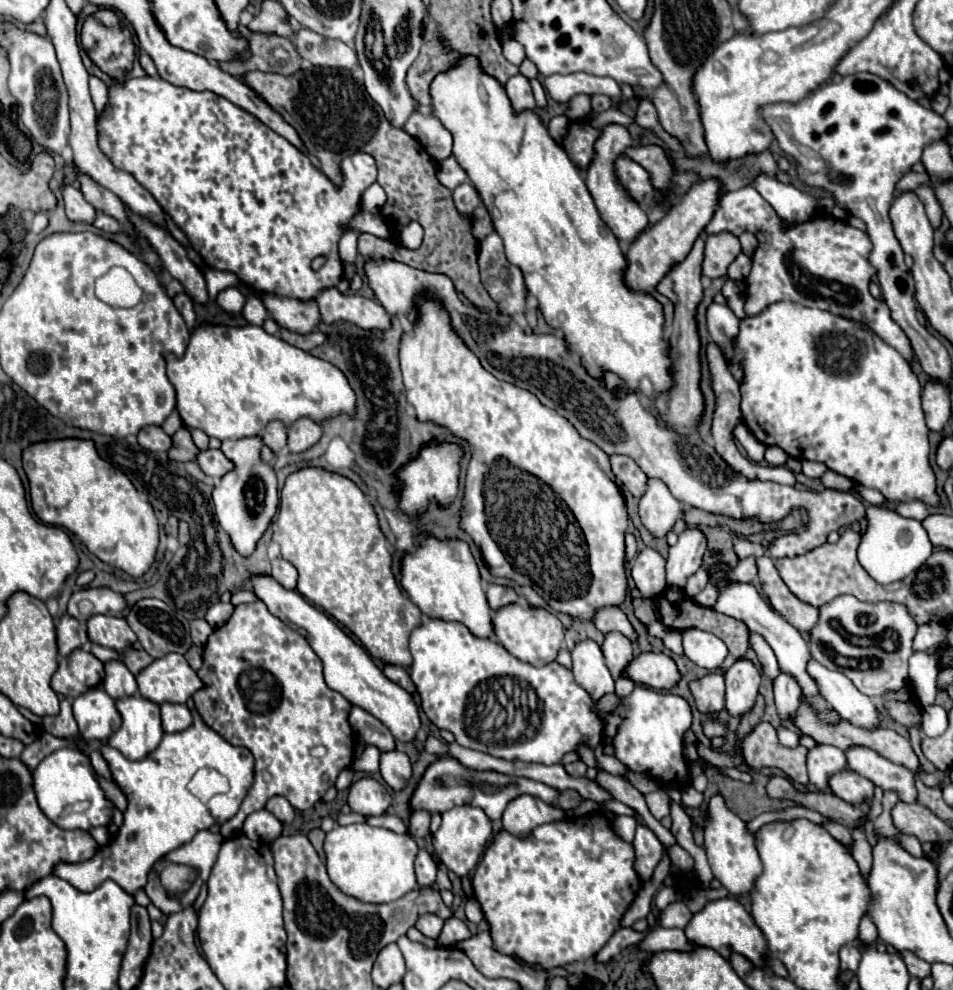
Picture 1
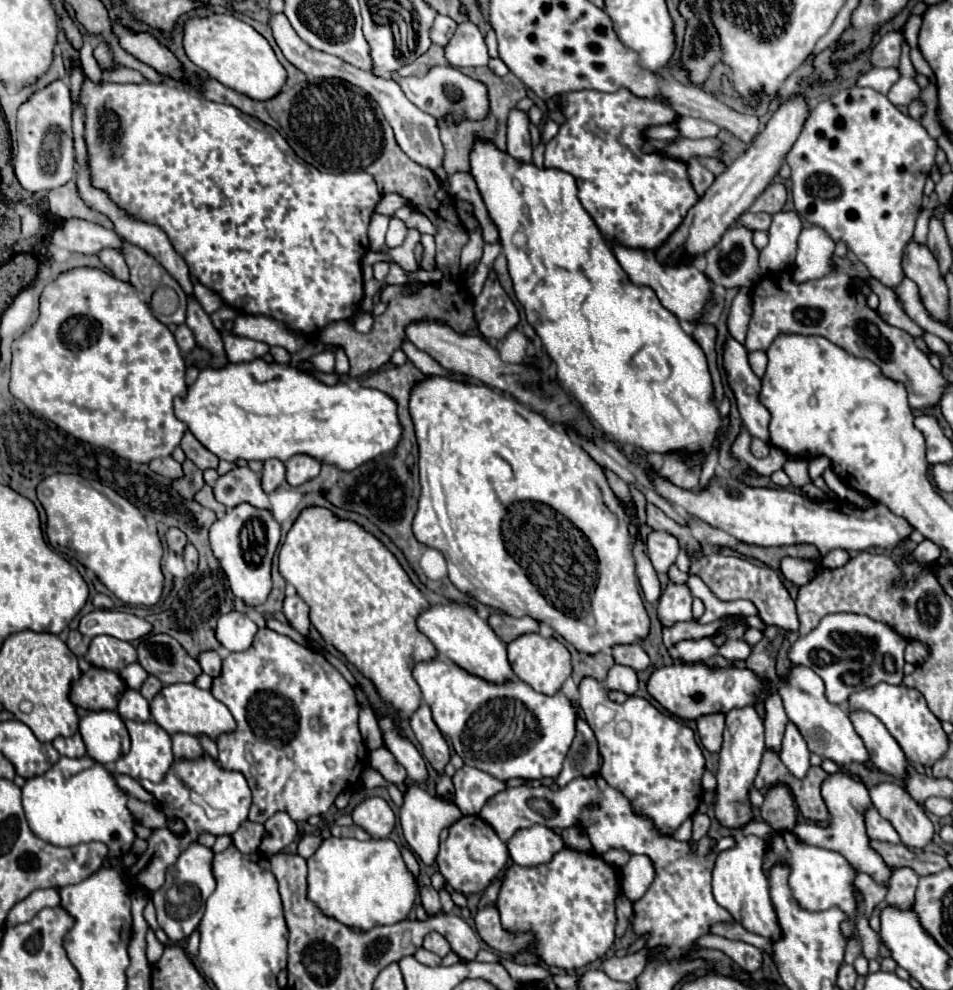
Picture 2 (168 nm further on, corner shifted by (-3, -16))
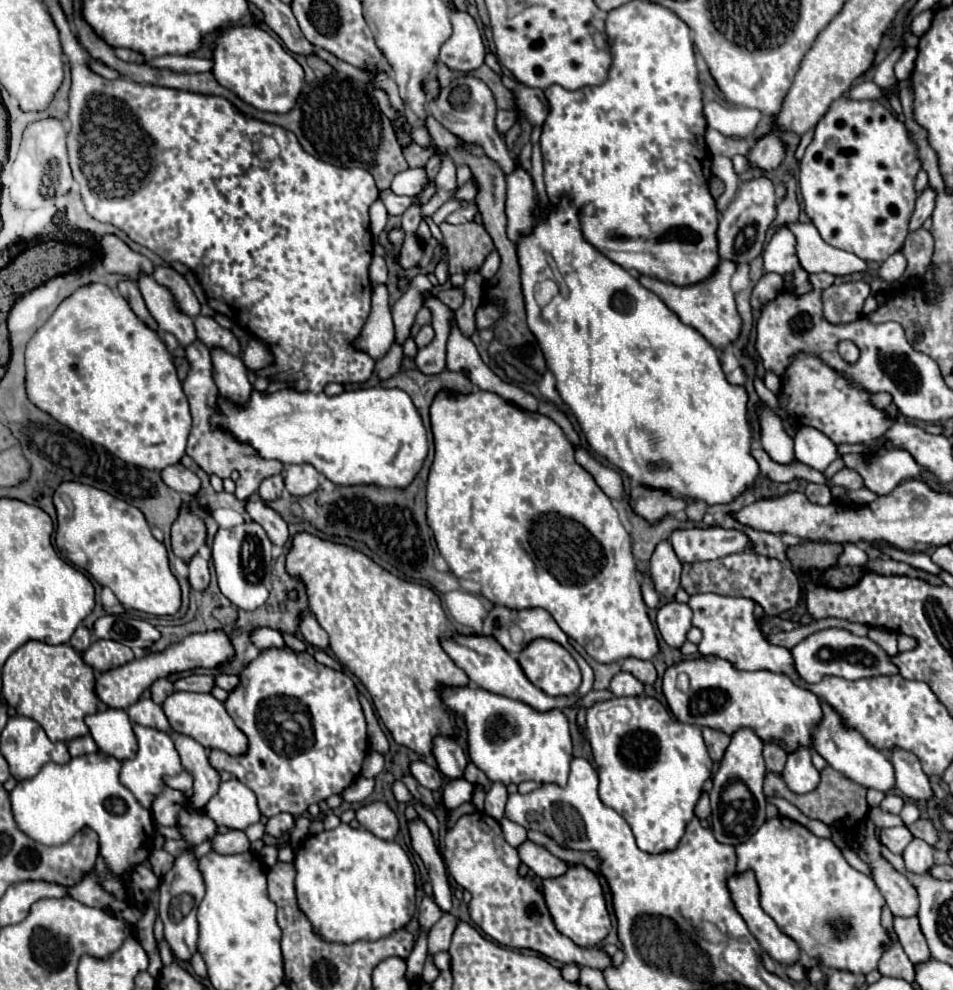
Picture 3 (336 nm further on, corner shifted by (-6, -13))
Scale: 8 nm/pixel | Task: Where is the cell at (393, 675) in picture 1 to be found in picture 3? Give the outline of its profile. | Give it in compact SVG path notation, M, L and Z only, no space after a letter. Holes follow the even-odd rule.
M435 737L433 741L433 753L437 759L437 765L441 773L449 779L459 779L463 777L463 771L469 763L465 751L449 737Z

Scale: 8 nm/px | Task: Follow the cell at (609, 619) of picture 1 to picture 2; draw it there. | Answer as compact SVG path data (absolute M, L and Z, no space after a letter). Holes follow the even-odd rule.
M616 644L612 648L612 656L618 664L632 666L634 670L644 670L650 664L650 658L640 644Z

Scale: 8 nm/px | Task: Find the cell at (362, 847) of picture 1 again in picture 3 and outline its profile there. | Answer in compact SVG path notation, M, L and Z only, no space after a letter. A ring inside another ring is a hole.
M341 823L337 829L321 831L303 839L303 843L295 851L293 865L297 869L297 905L323 941L343 945L351 945L357 941L377 941L381 937L389 937L389 933L397 929L403 929L413 917L409 913L409 907L415 907L415 871L409 855L395 841L385 841L365 829L353 829L351 825Z

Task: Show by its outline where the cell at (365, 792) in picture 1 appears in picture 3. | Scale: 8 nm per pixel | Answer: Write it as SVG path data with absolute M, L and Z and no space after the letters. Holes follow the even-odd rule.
M381 801L363 805L357 811L357 821L365 831L373 833L375 837L387 839L387 841L395 839L395 835L399 831L399 821L397 821L395 813Z

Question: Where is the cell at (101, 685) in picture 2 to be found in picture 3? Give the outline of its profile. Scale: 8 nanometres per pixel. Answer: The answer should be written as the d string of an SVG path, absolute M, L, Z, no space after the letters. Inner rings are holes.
M221 629L207 631L207 633L193 633L193 635L187 635L185 639L181 639L179 643L169 645L161 653L147 653L145 657L133 659L131 663L125 663L117 669L99 673L97 675L97 695L109 707L127 709L129 705L133 705L133 701L139 701L143 691L149 689L157 679L169 677L173 673L193 671L193 669L215 669L215 667L231 663L233 657L235 657L233 645L231 645L229 637L225 637L225 633L221 633Z

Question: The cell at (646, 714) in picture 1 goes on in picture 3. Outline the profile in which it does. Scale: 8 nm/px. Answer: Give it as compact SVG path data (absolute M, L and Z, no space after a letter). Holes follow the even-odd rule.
M621 697L595 703L587 709L587 737L599 775L601 801L621 813L641 851L653 855L673 851L679 845L687 823L693 819L693 809L703 791L703 783L713 771L713 761L703 743L701 729L671 719L667 709L653 697Z

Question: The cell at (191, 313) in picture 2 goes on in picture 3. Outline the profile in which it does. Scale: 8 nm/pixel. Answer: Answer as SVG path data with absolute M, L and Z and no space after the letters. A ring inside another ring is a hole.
M223 349L211 351L213 357L213 379L219 387L221 397L233 397L233 401L245 401L253 387L247 379L245 365L239 357L225 353Z

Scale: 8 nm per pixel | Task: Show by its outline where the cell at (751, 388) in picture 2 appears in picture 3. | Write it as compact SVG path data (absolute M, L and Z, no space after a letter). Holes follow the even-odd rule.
M765 405L759 407L759 419L761 419L761 445L769 453L769 457L779 465L791 465L793 463L793 439L785 433L781 419Z

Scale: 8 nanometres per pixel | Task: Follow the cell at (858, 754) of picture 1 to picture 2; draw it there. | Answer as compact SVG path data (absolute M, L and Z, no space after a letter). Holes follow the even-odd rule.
M880 782L868 788L872 804L902 838L904 846L924 848L934 834L924 808L896 782Z

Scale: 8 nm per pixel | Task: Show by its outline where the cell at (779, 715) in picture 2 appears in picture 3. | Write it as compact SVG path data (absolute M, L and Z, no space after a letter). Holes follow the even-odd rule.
M775 743L765 745L765 749L763 749L763 757L765 757L767 771L777 773L777 775L783 773L783 767L785 767L785 761L787 761L787 753L785 753L779 745L775 745Z

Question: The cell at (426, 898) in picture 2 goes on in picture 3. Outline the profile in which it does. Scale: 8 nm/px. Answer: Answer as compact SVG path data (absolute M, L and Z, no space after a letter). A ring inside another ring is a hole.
M423 897L421 905L419 905L419 915L417 915L417 923L419 923L419 929L425 929L429 931L439 919L441 919L441 909L435 905L435 901L431 897Z

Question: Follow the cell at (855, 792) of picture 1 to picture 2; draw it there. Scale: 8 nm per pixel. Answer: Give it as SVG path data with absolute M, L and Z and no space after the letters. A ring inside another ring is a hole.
M870 806L866 810L866 832L874 840L886 840L886 842L892 842L892 844L900 842L900 836L894 830L894 826L888 820L884 820L874 806Z

